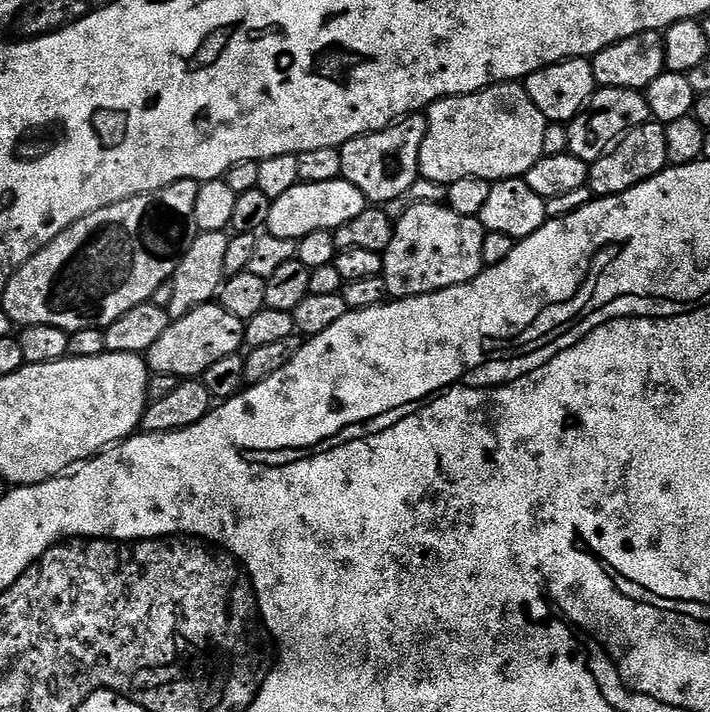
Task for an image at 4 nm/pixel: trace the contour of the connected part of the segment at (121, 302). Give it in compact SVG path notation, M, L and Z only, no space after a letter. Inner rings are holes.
M183 180L182 182L174 182L170 186L166 186L157 192L147 192L144 196L135 196L129 200L118 202L109 208L98 210L94 214L90 214L86 218L82 218L74 226L70 226L62 234L58 234L58 238L54 238L54 242L47 244L38 254L34 254L28 261L20 267L12 276L12 281L6 286L6 290L2 293L2 308L12 319L13 325L29 328L30 326L58 326L58 330L69 334L78 330L86 330L87 328L106 329L114 322L118 322L118 318L122 318L122 314L126 314L130 310L134 310L134 306L139 304L147 304L153 299L152 296L160 287L167 285L175 276L178 266L182 262L184 255L190 250L190 246L194 246L198 235L196 219L194 218L194 204L198 202L198 190L201 181Z

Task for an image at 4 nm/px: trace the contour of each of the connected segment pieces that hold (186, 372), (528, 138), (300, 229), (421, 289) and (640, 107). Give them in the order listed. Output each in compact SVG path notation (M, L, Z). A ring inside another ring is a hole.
M203 304L181 320L169 323L166 334L162 334L162 338L158 338L158 342L154 342L146 354L148 367L157 376L170 374L181 378L203 377L204 371L214 366L214 362L235 356L241 351L240 347L245 347L244 326L245 321L227 312L223 304Z
M523 83L498 84L469 96L448 96L427 109L426 115L428 133L422 142L420 175L435 184L450 185L462 182L462 178L478 178L489 182L518 180L527 177L527 172L540 159L545 159L544 147L548 141L550 121L542 114L542 110L538 110L538 106L534 106Z
M343 178L334 182L295 184L282 198L272 202L270 210L270 222L267 235L274 238L286 238L299 242L306 238L306 234L315 232L335 233L336 229L346 226L346 222L354 222L366 209L370 207L370 201L348 180Z
M443 203L414 204L406 210L401 220L395 221L396 233L390 246L383 252L383 278L388 287L389 297L405 300L411 296L425 296L431 292L441 292L450 286L469 284L484 271L483 258L486 229L475 216L463 216Z
M600 88L592 96L587 108L567 125L568 152L590 166L597 164L609 156L627 136L634 134L634 130L651 120L652 111L643 91L635 88Z

